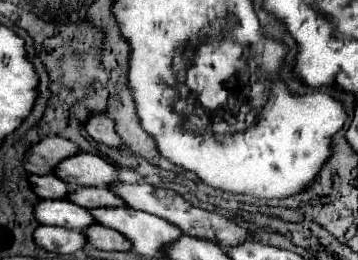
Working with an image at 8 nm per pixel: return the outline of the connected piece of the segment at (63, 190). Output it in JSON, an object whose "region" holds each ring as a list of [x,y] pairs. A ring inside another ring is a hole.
{"region":[[[31,175],[31,183],[41,199],[67,199],[71,193],[69,185],[55,175]]]}

